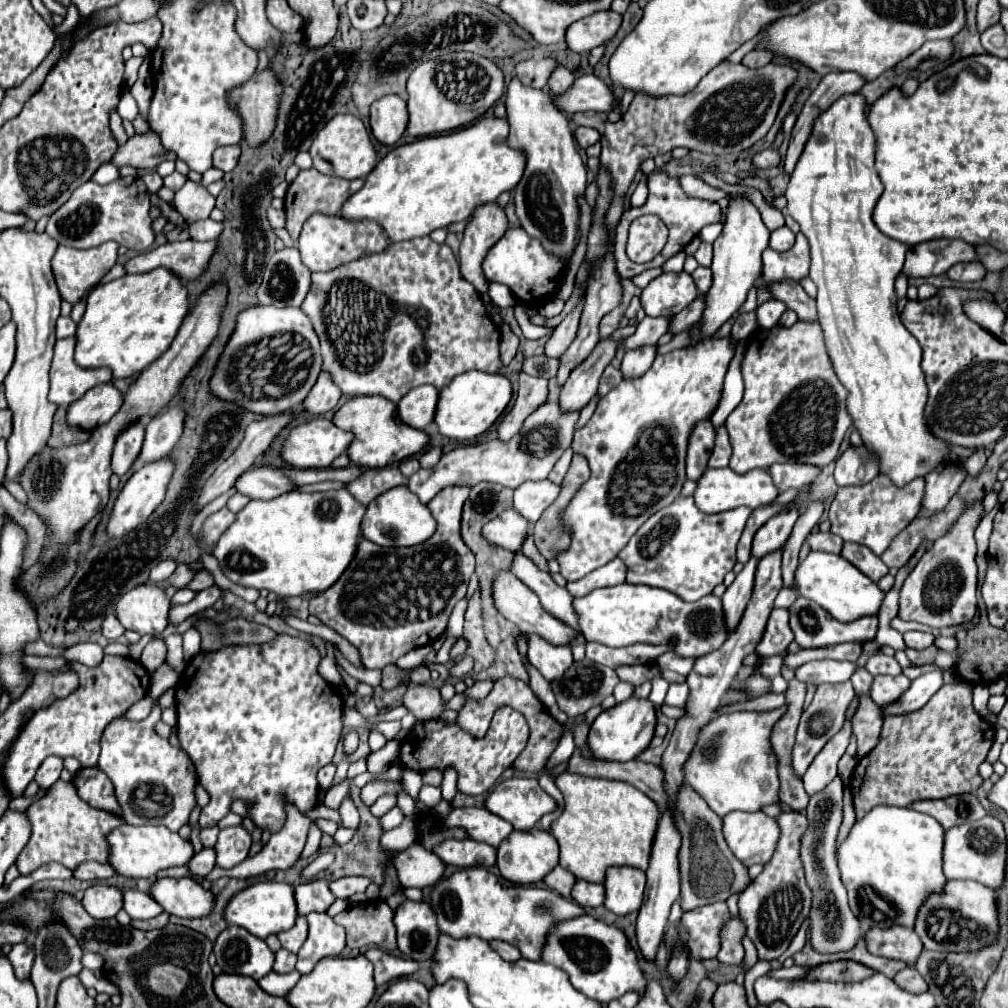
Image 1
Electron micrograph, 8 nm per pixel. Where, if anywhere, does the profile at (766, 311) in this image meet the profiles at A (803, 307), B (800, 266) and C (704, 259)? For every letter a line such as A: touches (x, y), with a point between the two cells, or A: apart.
A: touches (782, 301)
B: touches (767, 301)
C: apart

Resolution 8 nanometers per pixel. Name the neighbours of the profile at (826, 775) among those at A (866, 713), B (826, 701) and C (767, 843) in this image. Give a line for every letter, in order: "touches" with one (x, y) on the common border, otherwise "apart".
A: touches (852, 715)
B: touches (830, 738)
C: apart

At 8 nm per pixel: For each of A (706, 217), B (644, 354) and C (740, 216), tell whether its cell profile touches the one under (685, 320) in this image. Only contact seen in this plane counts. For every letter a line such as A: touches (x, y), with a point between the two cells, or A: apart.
A: apart
B: apart
C: touches (701, 313)

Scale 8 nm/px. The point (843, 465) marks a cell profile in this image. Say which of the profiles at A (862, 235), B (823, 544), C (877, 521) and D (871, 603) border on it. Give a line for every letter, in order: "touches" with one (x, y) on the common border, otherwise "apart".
A: touches (873, 452)
B: apart
C: touches (860, 484)
D: apart

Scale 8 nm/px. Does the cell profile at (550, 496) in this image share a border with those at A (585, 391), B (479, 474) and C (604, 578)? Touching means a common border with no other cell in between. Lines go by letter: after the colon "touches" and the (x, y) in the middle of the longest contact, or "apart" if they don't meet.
A: apart
B: touches (530, 480)
C: apart

